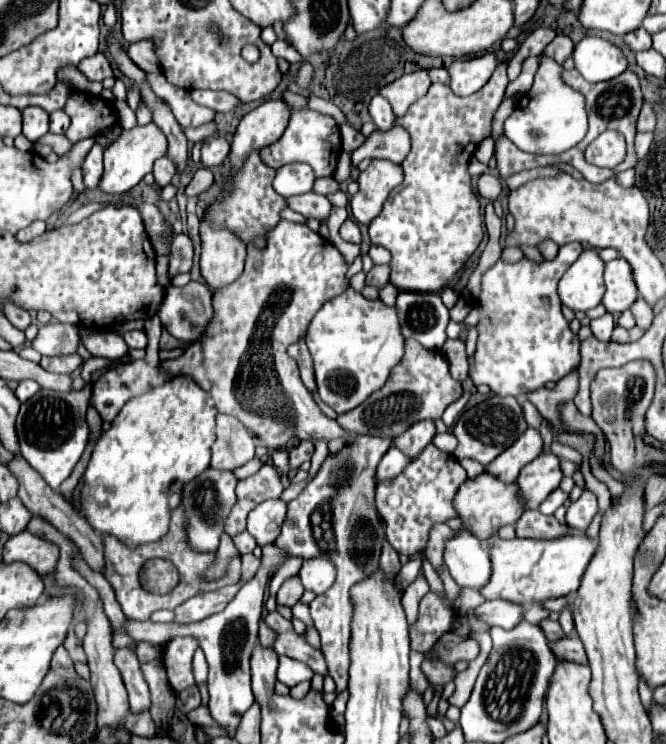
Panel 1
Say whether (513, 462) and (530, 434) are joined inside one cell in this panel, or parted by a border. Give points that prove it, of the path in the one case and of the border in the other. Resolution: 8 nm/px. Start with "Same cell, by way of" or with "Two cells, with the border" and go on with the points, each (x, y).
Same cell, by way of (525, 455)

